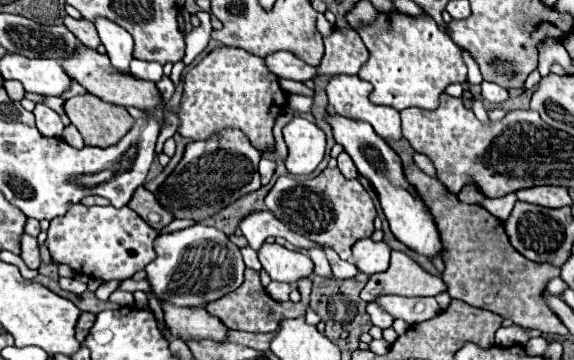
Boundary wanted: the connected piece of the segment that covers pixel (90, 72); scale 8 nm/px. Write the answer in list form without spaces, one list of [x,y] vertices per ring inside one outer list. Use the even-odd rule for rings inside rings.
[[[80,45],[74,55],[64,59],[62,67],[74,81],[78,81],[92,95],[100,97],[106,103],[114,103],[120,107],[136,107],[142,111],[154,111],[158,105],[162,105],[162,95],[154,83],[144,81],[144,79],[136,79],[134,75],[128,75],[128,73],[112,71],[112,65],[110,65],[106,55],[102,55],[94,49],[86,49],[84,45]]]

